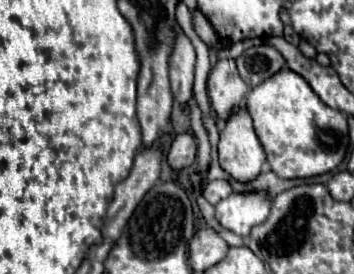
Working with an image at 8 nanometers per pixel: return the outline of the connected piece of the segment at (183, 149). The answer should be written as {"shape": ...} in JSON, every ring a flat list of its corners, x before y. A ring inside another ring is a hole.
{"shape":[[178,134,174,136,166,160,172,170,182,170,196,162,196,142,192,134]]}

